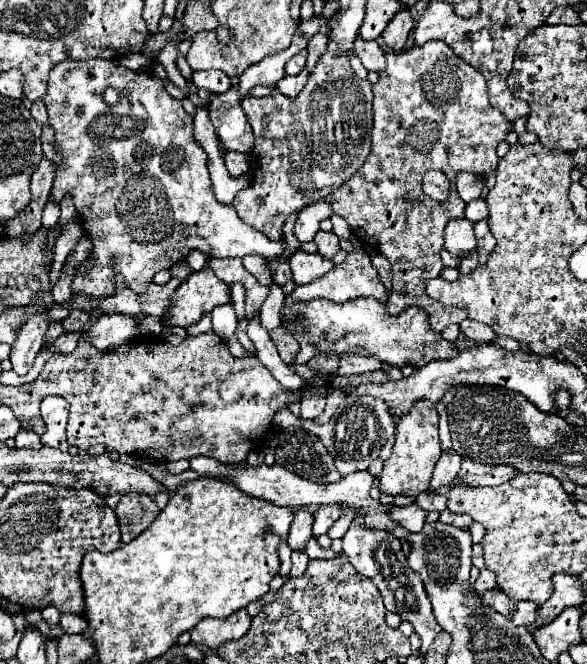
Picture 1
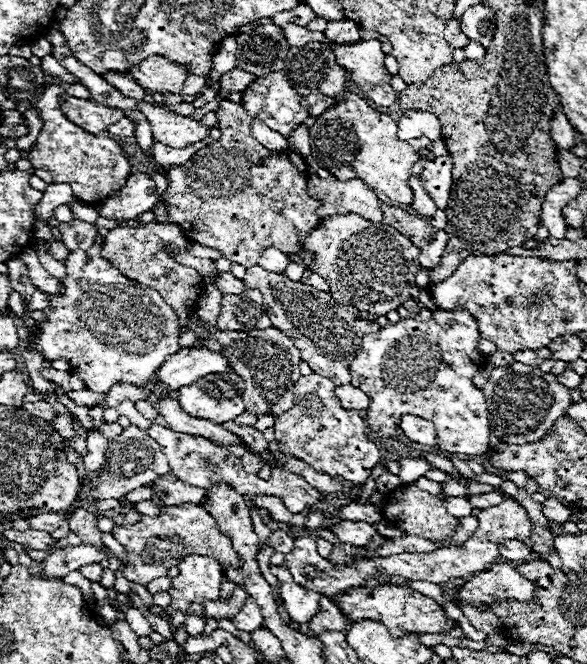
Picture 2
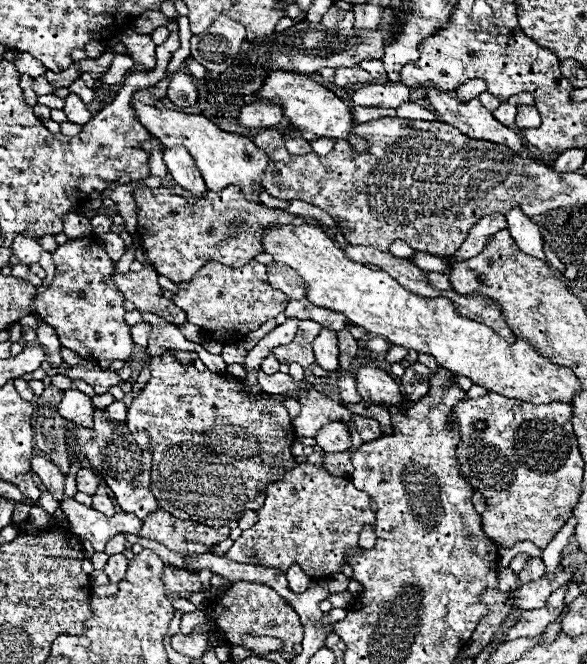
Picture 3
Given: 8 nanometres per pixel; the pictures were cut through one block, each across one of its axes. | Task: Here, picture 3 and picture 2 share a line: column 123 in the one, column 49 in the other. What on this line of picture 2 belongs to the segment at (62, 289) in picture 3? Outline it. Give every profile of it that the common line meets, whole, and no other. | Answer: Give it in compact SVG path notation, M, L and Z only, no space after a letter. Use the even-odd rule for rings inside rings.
M98 234L90 250L68 252L64 260L68 274L60 278L62 294L58 294L58 298L46 296L50 300L50 306L44 308L46 320L38 322L38 330L34 336L34 344L46 360L68 360L70 372L78 374L80 380L84 380L86 388L92 392L108 392L118 380L142 386L162 366L166 356L180 350L180 320L174 310L162 300L156 290L126 278L118 268L106 262L106 258L100 256L102 242L104 236Z

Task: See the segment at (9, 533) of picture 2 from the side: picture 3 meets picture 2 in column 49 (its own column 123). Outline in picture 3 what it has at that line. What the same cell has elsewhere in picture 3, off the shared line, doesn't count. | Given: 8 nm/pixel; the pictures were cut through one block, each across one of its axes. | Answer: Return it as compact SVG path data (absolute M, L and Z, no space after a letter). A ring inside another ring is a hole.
M116 534L116 536L108 542L108 546L106 546L106 550L104 550L104 552L106 552L108 556L118 554L118 552L124 552L124 550L126 550L126 546L124 546L124 544L126 544L126 536L124 536L124 534Z

